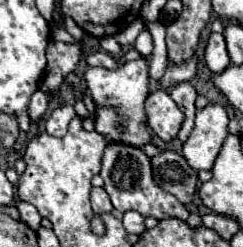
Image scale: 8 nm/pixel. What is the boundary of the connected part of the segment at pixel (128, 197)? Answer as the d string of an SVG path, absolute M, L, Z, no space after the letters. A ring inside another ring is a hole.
M111 141L105 149L103 155L103 169L99 173L105 181L105 191L111 197L111 203L117 211L125 213L125 211L139 211L143 217L151 215L157 219L165 219L165 217L177 217L177 219L187 219L189 211L187 207L171 193L159 189L159 185L155 185L153 181L153 173L151 173L151 159L145 155L143 149L135 147L135 145L123 145L123 141Z

